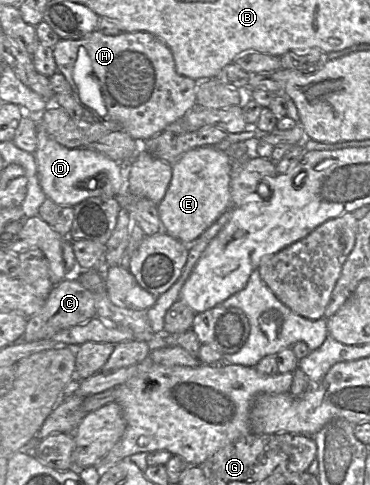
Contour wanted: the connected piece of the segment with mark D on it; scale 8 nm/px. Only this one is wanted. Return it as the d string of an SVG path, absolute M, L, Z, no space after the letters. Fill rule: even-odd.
M39 127L37 138L38 146L33 156L36 160L39 183L46 197L55 203L62 206L74 207L90 197L106 196L115 198L129 193L127 167L123 167L120 163L92 149L67 148L51 138L44 130L40 130ZM94 178L97 182L95 185L97 189L90 190L87 187L87 183Z

